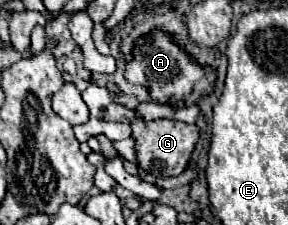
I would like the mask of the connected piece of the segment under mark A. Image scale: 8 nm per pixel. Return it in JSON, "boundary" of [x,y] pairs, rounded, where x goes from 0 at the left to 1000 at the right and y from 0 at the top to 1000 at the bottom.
{"boundary":[[[531,142],[524,160],[497,160],[462,222],[462,267],[441,284],[434,347],[462,373],[510,382],[524,427],[552,453],[608,453],[608,471],[663,471],[698,427],[740,409],[747,320],[733,302],[684,293],[642,231],[622,222],[594,187],[594,160],[566,142]]]}

